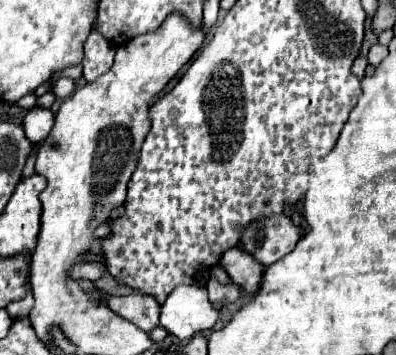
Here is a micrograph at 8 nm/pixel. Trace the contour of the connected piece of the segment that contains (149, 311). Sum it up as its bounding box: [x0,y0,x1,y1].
[107,290,159,332]

